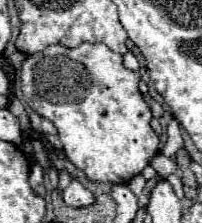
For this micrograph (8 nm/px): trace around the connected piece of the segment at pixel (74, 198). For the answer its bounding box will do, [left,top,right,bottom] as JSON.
[62,177,94,207]

